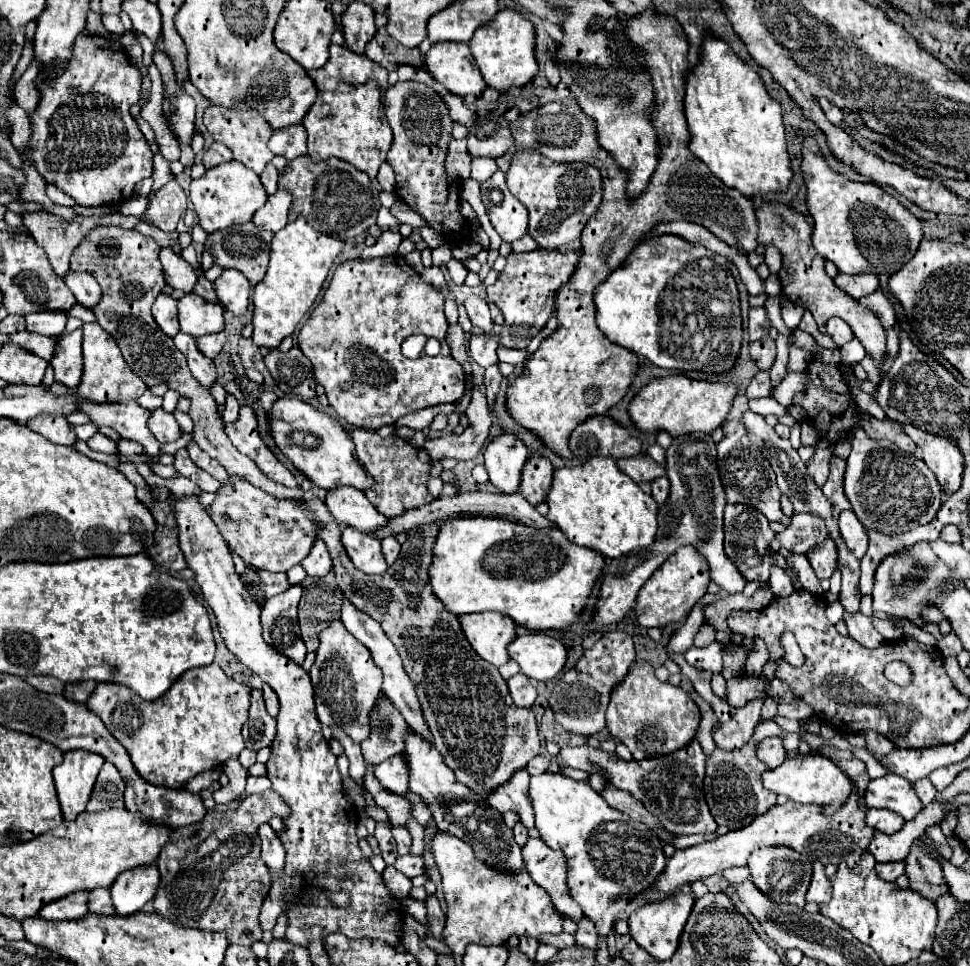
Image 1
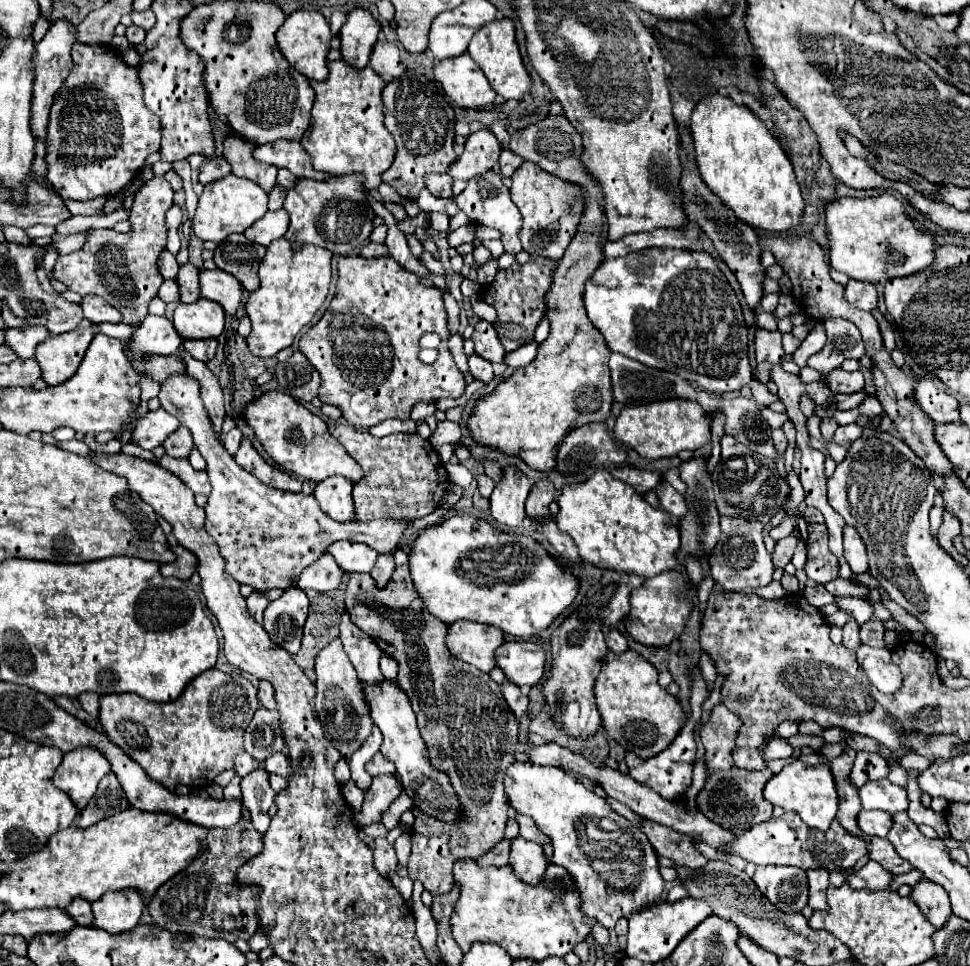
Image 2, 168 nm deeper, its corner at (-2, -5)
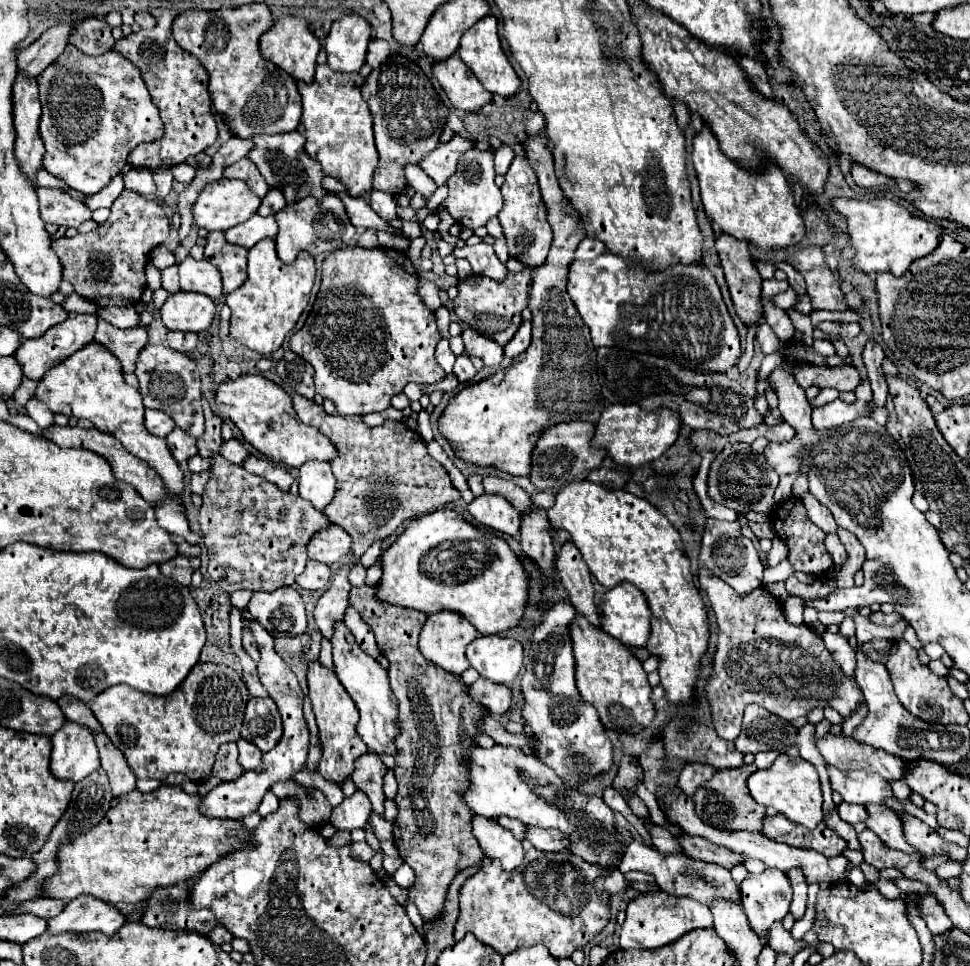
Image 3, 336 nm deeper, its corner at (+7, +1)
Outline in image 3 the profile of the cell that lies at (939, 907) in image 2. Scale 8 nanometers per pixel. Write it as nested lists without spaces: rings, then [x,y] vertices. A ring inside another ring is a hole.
[[[922,894],[922,900],[918,900],[918,908],[922,906],[922,918],[926,920],[926,926],[932,934],[944,934],[950,930],[950,918],[946,916],[942,904],[938,904],[936,896]]]

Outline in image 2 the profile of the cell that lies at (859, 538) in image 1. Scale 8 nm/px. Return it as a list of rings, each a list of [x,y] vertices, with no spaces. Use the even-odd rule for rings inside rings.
[[[845,526],[843,530],[843,540],[845,540],[845,560],[851,566],[853,574],[863,574],[869,570],[867,564],[867,550],[863,546],[861,536],[853,526]]]

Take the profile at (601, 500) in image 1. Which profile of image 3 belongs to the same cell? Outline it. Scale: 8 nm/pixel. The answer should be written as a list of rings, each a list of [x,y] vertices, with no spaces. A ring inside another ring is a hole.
[[[578,480],[564,486],[556,494],[556,504],[548,510],[548,520],[552,528],[566,530],[572,536],[572,542],[578,546],[584,562],[588,564],[590,572],[596,576],[596,580],[602,586],[614,588],[616,584],[628,580],[644,592],[652,610],[652,636],[646,648],[650,650],[650,654],[656,654],[662,658],[658,674],[662,678],[662,686],[666,690],[668,700],[672,704],[688,702],[696,686],[698,660],[706,652],[708,618],[706,618],[704,602],[694,586],[690,562],[684,554],[684,546],[682,546],[678,530],[648,500],[638,498],[626,490],[612,490],[602,484],[594,484],[590,480]]]

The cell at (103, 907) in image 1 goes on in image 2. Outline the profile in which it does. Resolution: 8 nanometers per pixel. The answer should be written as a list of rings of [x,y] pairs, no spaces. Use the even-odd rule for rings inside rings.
[[[77,898],[75,902],[71,902],[67,906],[67,914],[79,924],[79,926],[91,926],[91,904],[83,902],[81,898]]]

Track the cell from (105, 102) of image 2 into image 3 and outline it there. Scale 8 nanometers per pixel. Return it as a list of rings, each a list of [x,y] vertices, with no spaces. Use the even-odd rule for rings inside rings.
[[[66,48],[62,56],[58,56],[38,78],[40,84],[40,102],[42,102],[42,118],[40,118],[40,134],[46,146],[42,166],[56,178],[64,180],[64,184],[82,194],[100,192],[114,174],[118,174],[128,154],[142,142],[160,140],[164,134],[162,120],[158,116],[158,108],[152,104],[148,88],[138,72],[138,66],[126,60],[120,52],[106,52],[102,56],[82,56],[78,48]]]

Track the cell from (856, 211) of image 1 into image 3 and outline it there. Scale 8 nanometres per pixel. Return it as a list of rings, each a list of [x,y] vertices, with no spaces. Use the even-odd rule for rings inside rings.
[[[834,198],[832,208],[846,218],[848,224],[848,242],[854,246],[856,254],[852,256],[852,264],[856,270],[866,274],[870,272],[892,272],[894,276],[902,276],[908,266],[926,254],[930,254],[938,246],[940,228],[924,218],[914,218],[904,206],[896,204],[888,198],[874,200],[848,200]]]

